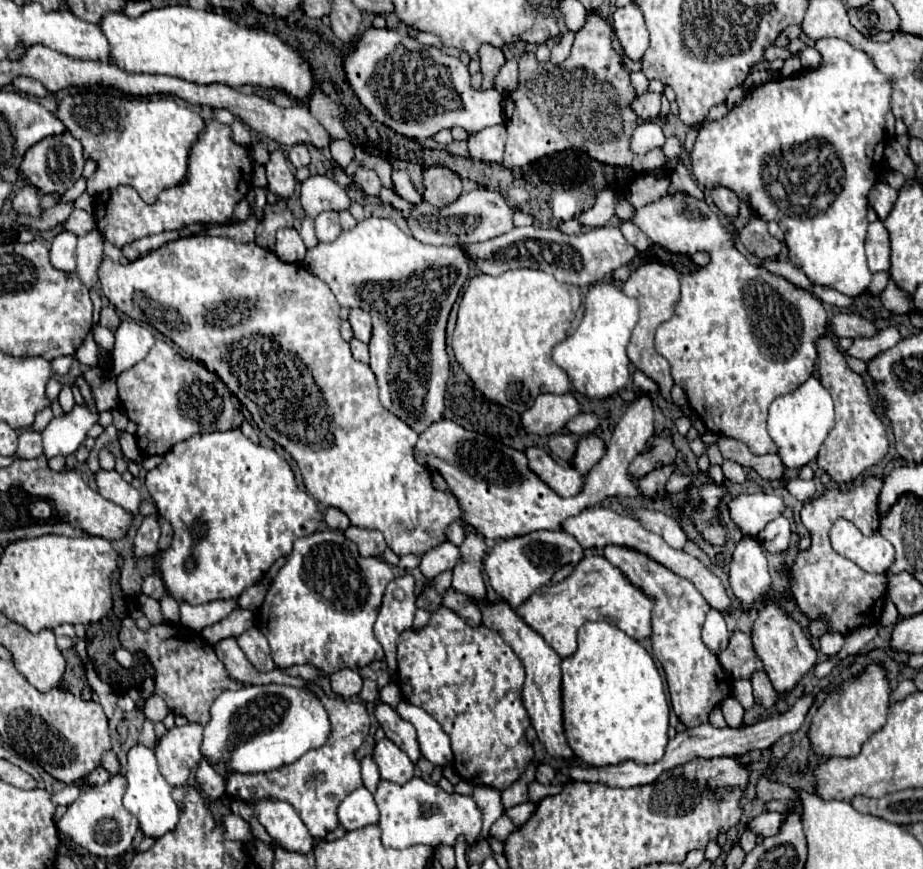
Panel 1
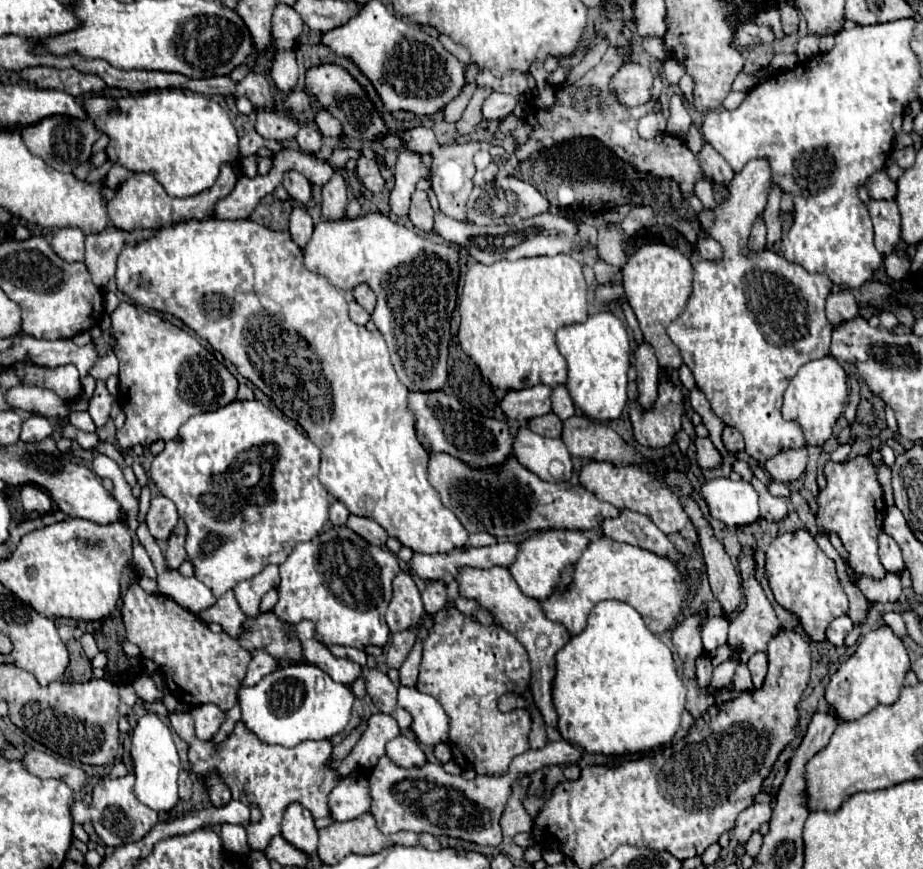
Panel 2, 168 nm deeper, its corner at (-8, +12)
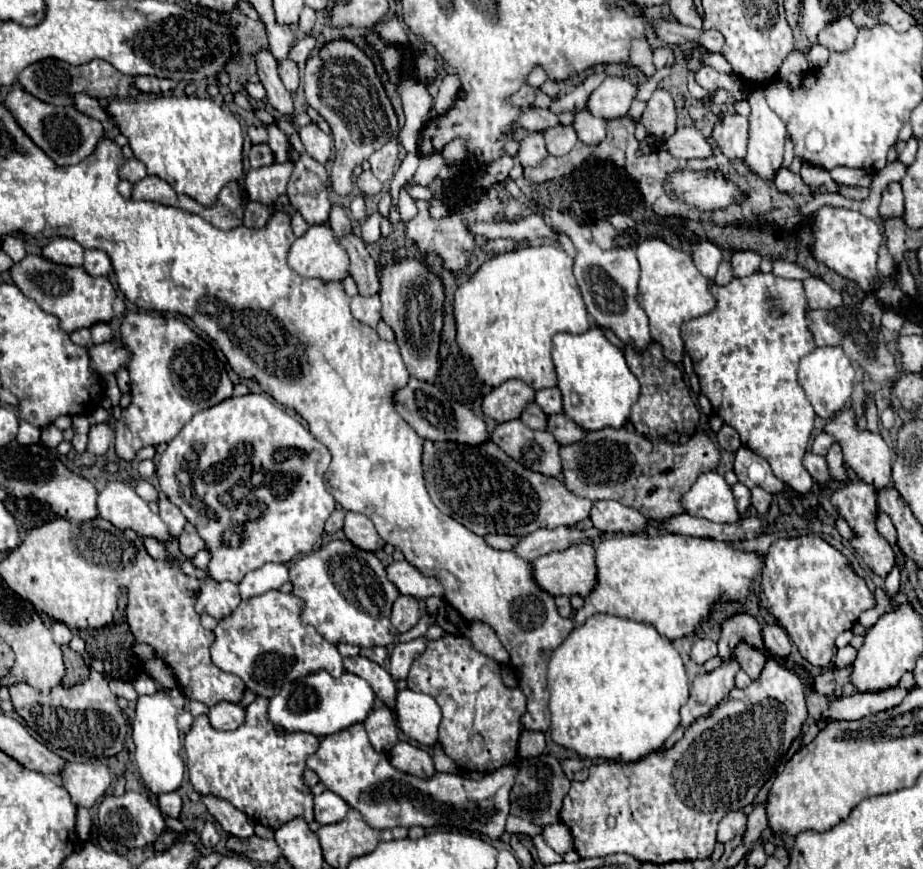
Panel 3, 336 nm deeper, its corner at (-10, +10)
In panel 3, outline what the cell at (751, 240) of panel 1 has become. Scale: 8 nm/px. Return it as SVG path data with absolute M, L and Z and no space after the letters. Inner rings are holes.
M735 252L731 256L731 266L733 266L735 278L751 276L753 272L759 270L759 264L761 264L761 256L755 252Z

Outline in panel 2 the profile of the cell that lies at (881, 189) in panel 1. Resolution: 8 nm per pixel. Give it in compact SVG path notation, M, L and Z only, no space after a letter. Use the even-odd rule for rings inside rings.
M885 170L873 174L873 178L869 178L865 188L869 190L869 196L873 200L893 200L897 194L897 184L887 176Z

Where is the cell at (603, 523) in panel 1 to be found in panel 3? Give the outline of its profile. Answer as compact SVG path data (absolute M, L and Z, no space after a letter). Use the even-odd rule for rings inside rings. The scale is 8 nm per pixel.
M487 440L479 446L461 446L455 442L423 442L423 476L427 484L427 492L435 506L451 516L453 520L461 522L463 526L471 528L471 532L485 536L485 534L513 534L513 536L527 536L539 528L557 528L561 524L573 526L585 518L589 518L591 500L571 494L563 482L557 478L543 476L539 472L531 472L523 468L519 462L511 460L495 442Z

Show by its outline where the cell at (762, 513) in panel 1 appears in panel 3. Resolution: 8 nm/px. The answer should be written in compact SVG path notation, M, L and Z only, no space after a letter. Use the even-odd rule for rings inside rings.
M705 472L695 484L681 496L681 506L687 514L707 518L719 524L731 524L741 518L731 496L731 486L719 472Z

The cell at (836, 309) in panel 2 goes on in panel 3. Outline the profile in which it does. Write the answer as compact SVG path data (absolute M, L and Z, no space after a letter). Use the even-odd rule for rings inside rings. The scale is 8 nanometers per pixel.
M817 276L803 280L803 288L805 288L805 298L811 310L817 310L817 308L829 310L829 308L841 306L841 294L835 292L829 284L825 284Z

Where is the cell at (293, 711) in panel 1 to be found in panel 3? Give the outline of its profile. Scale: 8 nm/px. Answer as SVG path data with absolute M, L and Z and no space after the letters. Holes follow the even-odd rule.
M317 672L285 684L281 692L269 700L269 716L271 722L279 724L283 730L311 732L317 738L323 738L353 724L365 722L373 710L373 702L375 694L363 678L351 672L345 672L341 678L333 678L329 672Z

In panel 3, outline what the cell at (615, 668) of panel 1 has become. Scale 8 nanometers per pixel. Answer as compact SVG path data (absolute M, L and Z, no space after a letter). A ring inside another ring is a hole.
M595 614L569 632L549 660L547 688L551 692L549 710L553 742L591 760L635 762L655 752L679 726L679 710L689 698L689 680L673 644L647 624L607 614Z

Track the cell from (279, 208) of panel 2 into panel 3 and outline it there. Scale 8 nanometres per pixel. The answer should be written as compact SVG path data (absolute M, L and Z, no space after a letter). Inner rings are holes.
M249 200L249 202L245 204L243 224L245 224L245 226L253 226L253 228L261 228L261 226L267 224L269 216L271 216L271 208L269 208L269 206L263 206L263 204L259 204L259 202Z

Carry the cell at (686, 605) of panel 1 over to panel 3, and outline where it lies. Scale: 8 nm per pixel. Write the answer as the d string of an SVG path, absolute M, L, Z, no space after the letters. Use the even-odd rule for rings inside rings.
M597 500L591 506L589 514L595 528L613 534L613 532L637 532L647 526L647 518L635 510L619 504L617 500Z

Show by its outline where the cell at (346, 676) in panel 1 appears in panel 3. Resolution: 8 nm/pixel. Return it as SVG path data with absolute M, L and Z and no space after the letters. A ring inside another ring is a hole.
M269 590L261 596L241 600L241 604L229 616L217 620L217 626L213 630L215 640L211 644L213 662L221 670L237 674L245 682L249 692L253 692L255 696L263 696L263 698L275 696L285 682L309 676L319 670L327 670L331 676L341 676L345 672L343 656L339 654L337 646L323 640L323 636L319 636L315 632L315 628L301 624L303 606L305 606L305 602L301 598L297 598L293 594L283 594L281 590Z

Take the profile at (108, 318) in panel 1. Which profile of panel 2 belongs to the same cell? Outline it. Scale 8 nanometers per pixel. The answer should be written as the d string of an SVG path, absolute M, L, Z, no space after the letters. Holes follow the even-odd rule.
M121 302L111 312L111 330L115 334L117 346L115 356L119 358L119 402L127 414L125 426L117 430L117 442L121 448L131 448L135 444L151 446L157 440L173 440L179 428L197 412L211 412L215 408L227 406L237 400L237 378L223 366L211 352L207 352L191 334L161 320L157 314L139 310L131 302Z

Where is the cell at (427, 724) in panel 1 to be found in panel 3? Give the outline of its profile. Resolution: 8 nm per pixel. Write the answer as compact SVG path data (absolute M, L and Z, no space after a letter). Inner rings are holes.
M399 690L395 700L395 718L403 734L419 744L433 746L437 742L437 728L441 722L441 708L423 692Z

